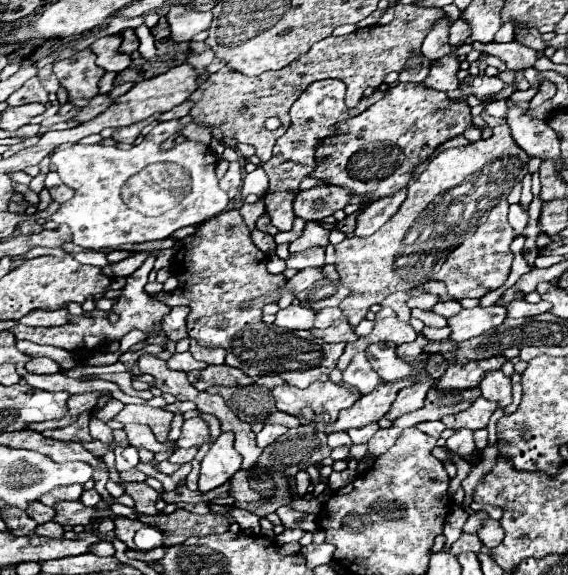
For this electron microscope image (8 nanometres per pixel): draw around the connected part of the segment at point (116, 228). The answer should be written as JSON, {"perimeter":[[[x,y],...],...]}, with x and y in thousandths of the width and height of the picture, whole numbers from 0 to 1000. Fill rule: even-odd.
{"perimeter":[[[289,210],[278,214],[250,249],[211,259],[204,252],[144,252],[144,249],[123,249],[102,256],[88,277],[99,290],[99,301],[109,308],[109,315],[134,329],[134,339],[109,353],[109,360],[92,374],[92,384],[116,388],[127,398],[127,423],[148,430],[148,433],[208,433],[211,426],[236,426],[236,423],[257,423],[275,416],[296,416],[310,398],[331,395],[331,391],[352,391],[380,374],[387,374],[401,357],[401,336],[384,325],[380,308],[380,287],[384,270],[370,259],[370,252],[324,242],[299,263],[282,263],[282,245],[313,235],[320,228],[317,210]]]}

